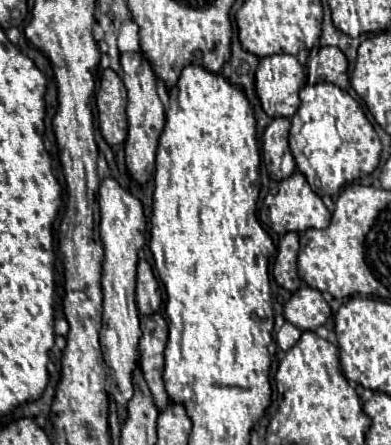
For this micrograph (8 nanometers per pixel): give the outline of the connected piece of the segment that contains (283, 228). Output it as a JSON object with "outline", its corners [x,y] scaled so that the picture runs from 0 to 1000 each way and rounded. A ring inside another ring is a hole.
{"outline":[[[754,387],[739,400],[708,409],[678,440],[673,463],[662,467],[662,494],[678,508],[688,508],[698,521],[708,521],[714,530],[724,530],[734,521],[775,526],[790,512],[831,512],[831,508],[841,508],[841,490],[847,490],[847,481],[831,467],[826,449],[795,427],[795,418],[785,413],[785,404],[770,387]]]}

